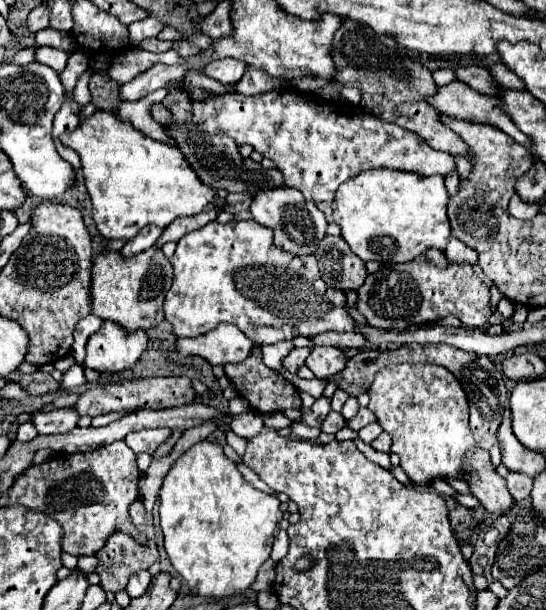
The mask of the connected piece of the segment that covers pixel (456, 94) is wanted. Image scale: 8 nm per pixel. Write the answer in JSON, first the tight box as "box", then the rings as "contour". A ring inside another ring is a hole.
{"box":[428,81,530,149],"contour":[[[452,81],[450,85],[438,87],[438,93],[428,99],[440,113],[464,119],[464,121],[474,121],[482,125],[492,125],[506,135],[510,135],[514,141],[530,149],[530,137],[522,135],[520,129],[510,121],[508,113],[502,113],[498,105],[498,97],[484,95],[474,91],[470,85],[464,81]]]}

